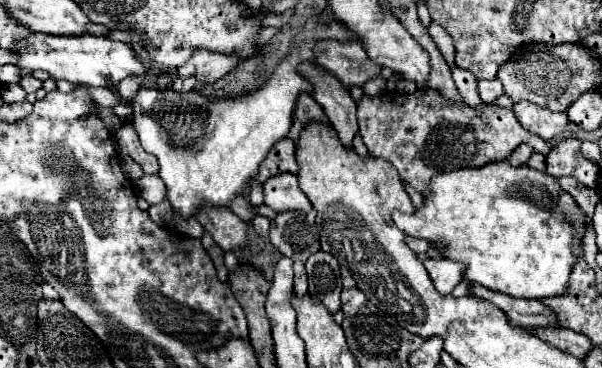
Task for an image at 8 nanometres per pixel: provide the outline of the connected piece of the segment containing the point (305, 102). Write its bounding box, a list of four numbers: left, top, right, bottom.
[288,92,328,142]

